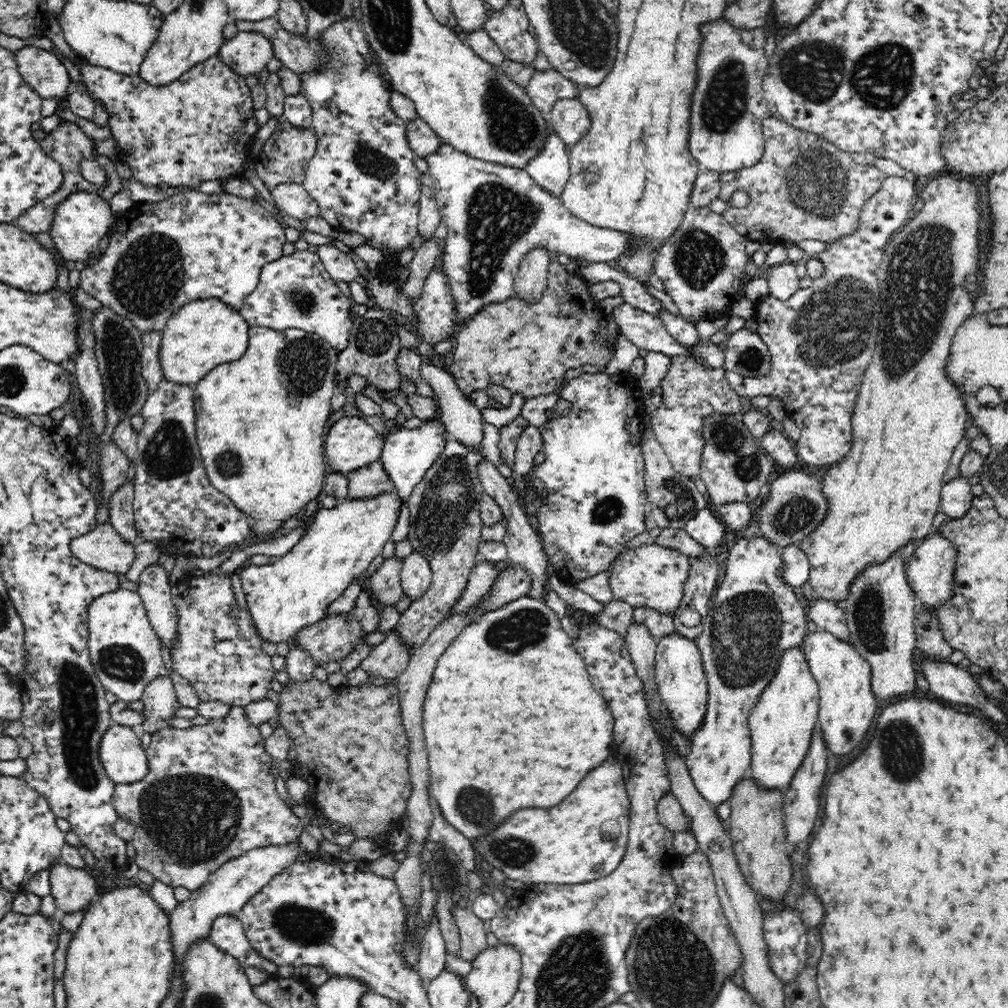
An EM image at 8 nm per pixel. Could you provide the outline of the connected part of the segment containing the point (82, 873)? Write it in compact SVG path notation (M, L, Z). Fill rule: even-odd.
M58 862L49 869L51 894L59 913L72 913L83 909L97 892L94 877L85 869Z

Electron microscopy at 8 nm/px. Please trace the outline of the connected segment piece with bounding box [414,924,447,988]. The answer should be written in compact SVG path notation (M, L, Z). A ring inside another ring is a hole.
M432 925L422 937L419 963L414 968L425 988L444 970L446 950L439 927Z

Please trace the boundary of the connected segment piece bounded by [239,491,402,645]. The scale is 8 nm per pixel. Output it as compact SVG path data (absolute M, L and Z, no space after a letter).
M393 491L363 500L347 499L345 504L332 510L318 510L308 526L305 526L298 543L286 555L270 565L251 565L240 572L247 610L262 640L276 645L284 642L290 644L298 631L324 620L328 616L330 604L335 602L352 580L366 573L374 557L383 552L402 508L400 498Z

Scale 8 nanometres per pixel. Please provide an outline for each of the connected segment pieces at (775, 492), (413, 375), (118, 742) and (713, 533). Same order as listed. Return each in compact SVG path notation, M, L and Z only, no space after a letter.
M797 466L793 470L785 470L781 473L779 477L772 483L769 484L769 491L767 491L768 496L771 496L771 502L762 506L762 508L757 508L755 511L754 507L754 517L758 517L760 521L760 533L766 535L780 547L784 548L789 544L800 543L808 535L812 534L814 530L818 530L818 526L824 522L826 518L826 512L828 512L829 501L822 491L822 480L823 478L818 478L817 475L813 473L808 473L801 471Z
M402 348L398 354L397 366L403 382L411 382L413 384L413 392L418 396L424 396L434 399L432 386L422 376L422 366L425 359L415 352L415 350Z
M112 725L101 743L100 761L111 780L132 785L149 774L147 752L132 727Z
M704 508L699 510L689 521L684 523L683 529L702 546L715 548L726 531L725 524L716 512Z

